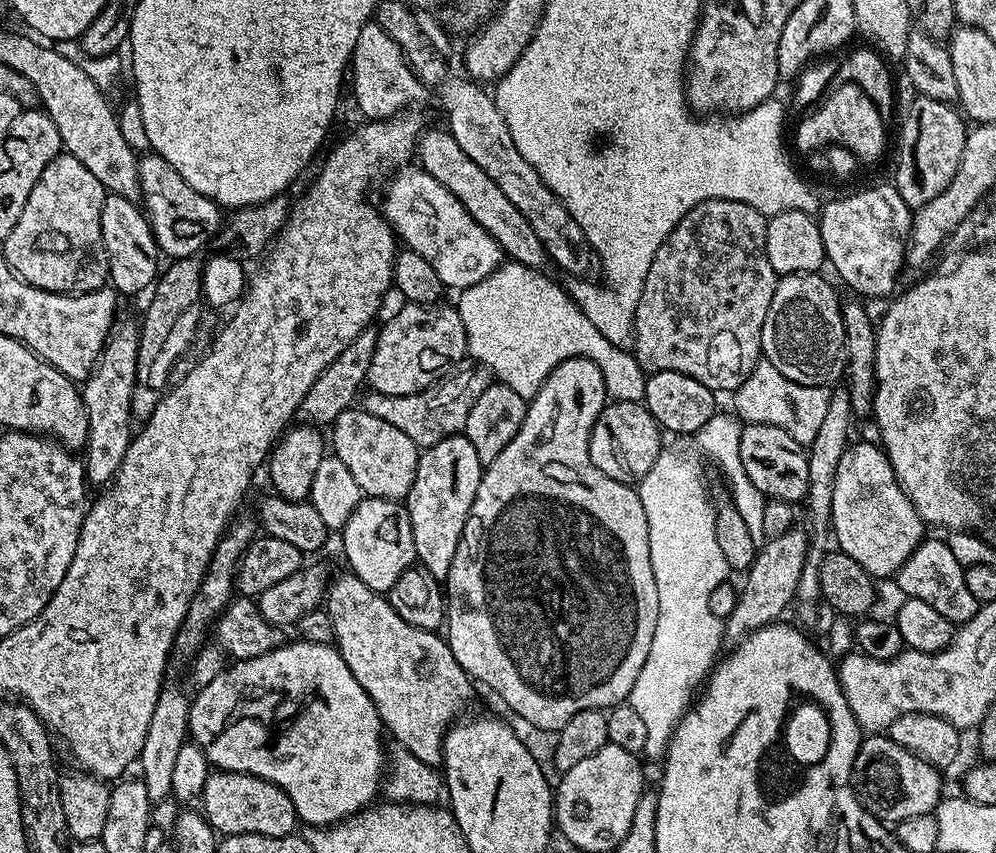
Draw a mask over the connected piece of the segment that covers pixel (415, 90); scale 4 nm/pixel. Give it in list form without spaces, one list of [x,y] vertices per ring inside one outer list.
[[[374,20],[359,31],[350,61],[350,84],[351,80],[356,104],[368,120],[388,119],[408,107],[420,106],[416,104],[430,96],[429,88],[417,79],[401,47]]]

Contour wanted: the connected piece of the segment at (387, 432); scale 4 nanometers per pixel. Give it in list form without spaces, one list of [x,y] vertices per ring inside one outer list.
[[[360,406],[347,408],[342,414],[338,414],[336,421],[330,425],[330,448],[334,455],[348,467],[350,474],[354,474],[361,493],[365,497],[377,496],[383,500],[399,501],[403,501],[407,497],[410,486],[414,482],[420,452],[418,445],[410,438],[406,438],[406,434],[402,434],[402,430],[390,426],[390,422],[382,422],[382,418],[365,412]]]

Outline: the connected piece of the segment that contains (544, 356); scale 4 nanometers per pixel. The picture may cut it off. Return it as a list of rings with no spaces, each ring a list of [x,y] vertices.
[[[504,262],[489,276],[482,278],[482,282],[459,293],[458,311],[462,318],[462,326],[466,326],[468,356],[475,363],[485,364],[499,383],[510,386],[517,394],[522,394],[526,401],[531,401],[532,397],[538,394],[548,375],[557,366],[579,356],[598,366],[612,400],[643,401],[646,373],[635,355],[626,350],[618,350],[618,346],[614,346],[614,342],[610,342],[610,338],[605,338],[594,326],[594,322],[586,318],[586,314],[573,302],[571,295],[565,289],[563,292],[550,277],[543,276],[544,274],[543,271],[527,268],[515,262]]]

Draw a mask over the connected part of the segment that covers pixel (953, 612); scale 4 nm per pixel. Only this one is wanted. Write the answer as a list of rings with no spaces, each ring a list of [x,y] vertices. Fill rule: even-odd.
[[[925,538],[906,558],[906,562],[895,574],[894,583],[904,591],[903,595],[909,600],[921,600],[926,602],[926,606],[934,606],[942,618],[949,620],[953,626],[964,624],[970,618],[974,618],[978,607],[974,594],[966,587],[964,577],[965,565],[954,558],[950,546],[943,540],[931,540]]]

